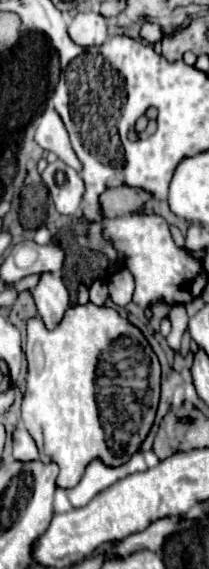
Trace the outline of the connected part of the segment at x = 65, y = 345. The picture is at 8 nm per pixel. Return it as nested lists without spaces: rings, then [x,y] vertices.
[[[94,303],[70,307],[62,323],[52,331],[44,327],[40,317],[28,321],[28,341],[24,349],[28,357],[28,385],[22,401],[22,423],[38,445],[42,433],[44,451],[40,451],[40,461],[56,463],[60,467],[56,485],[62,489],[76,487],[92,459],[100,459],[110,467],[120,465],[104,443],[104,431],[94,399],[94,369],[102,349],[124,335],[138,341],[148,353],[152,373],[150,387],[158,387],[158,357],[150,351],[144,335],[124,317],[120,317],[116,309],[96,307]]]

